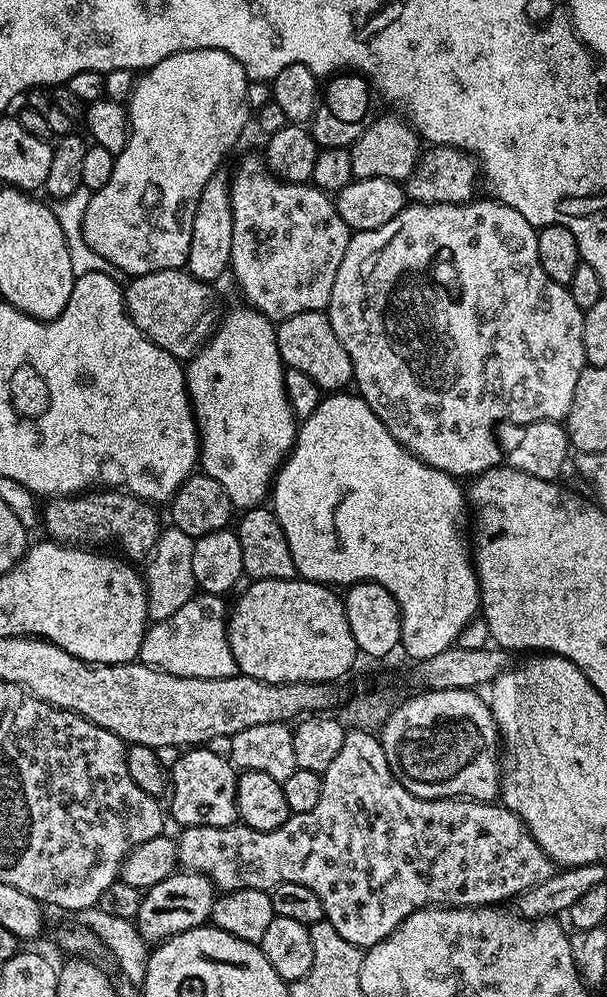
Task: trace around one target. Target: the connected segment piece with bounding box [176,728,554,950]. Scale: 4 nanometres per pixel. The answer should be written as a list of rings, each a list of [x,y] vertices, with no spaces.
[[[352,728],[345,731],[342,746],[339,748],[334,762],[330,762],[330,766],[322,775],[324,778],[322,798],[318,798],[318,806],[314,806],[314,810],[310,810],[306,814],[289,815],[288,821],[282,826],[278,826],[278,830],[263,832],[248,828],[239,822],[225,828],[218,826],[184,828],[181,831],[181,836],[178,836],[176,840],[176,849],[180,855],[179,863],[187,871],[200,872],[203,876],[207,876],[221,893],[246,890],[247,888],[271,890],[286,882],[298,882],[298,886],[307,886],[309,890],[314,890],[314,894],[318,894],[324,907],[324,919],[330,922],[330,926],[334,926],[334,930],[338,930],[338,934],[342,934],[342,938],[346,938],[346,942],[355,944],[361,950],[373,948],[378,942],[382,942],[382,938],[390,935],[407,916],[414,914],[419,908],[496,906],[501,902],[511,901],[530,886],[534,886],[538,882],[546,882],[546,878],[552,876],[554,871],[552,860],[542,850],[542,846],[538,846],[538,842],[534,842],[534,838],[528,832],[528,827],[511,810],[496,802],[463,798],[423,800],[410,794],[410,790],[406,790],[406,786],[402,786],[402,782],[398,782],[398,778],[394,778],[394,774],[390,770],[390,762],[386,762],[386,754],[380,745],[379,735],[373,734],[371,731],[362,728]]]

